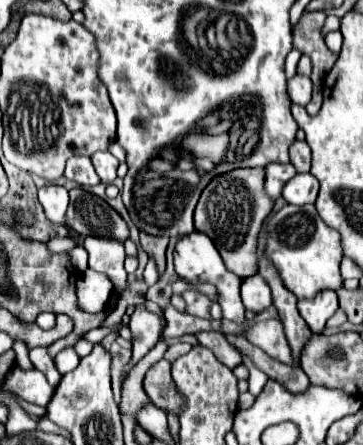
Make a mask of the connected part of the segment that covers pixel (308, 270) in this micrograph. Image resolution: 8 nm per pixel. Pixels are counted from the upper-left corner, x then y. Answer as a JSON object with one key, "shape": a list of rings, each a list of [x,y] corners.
{"shape":[[[285,205],[267,221],[265,229],[267,245],[263,251],[275,263],[275,267],[279,267],[283,283],[297,295],[297,299],[311,299],[323,289],[337,291],[343,287],[343,277],[339,271],[339,263],[343,259],[341,235],[319,219],[315,205]]]}

